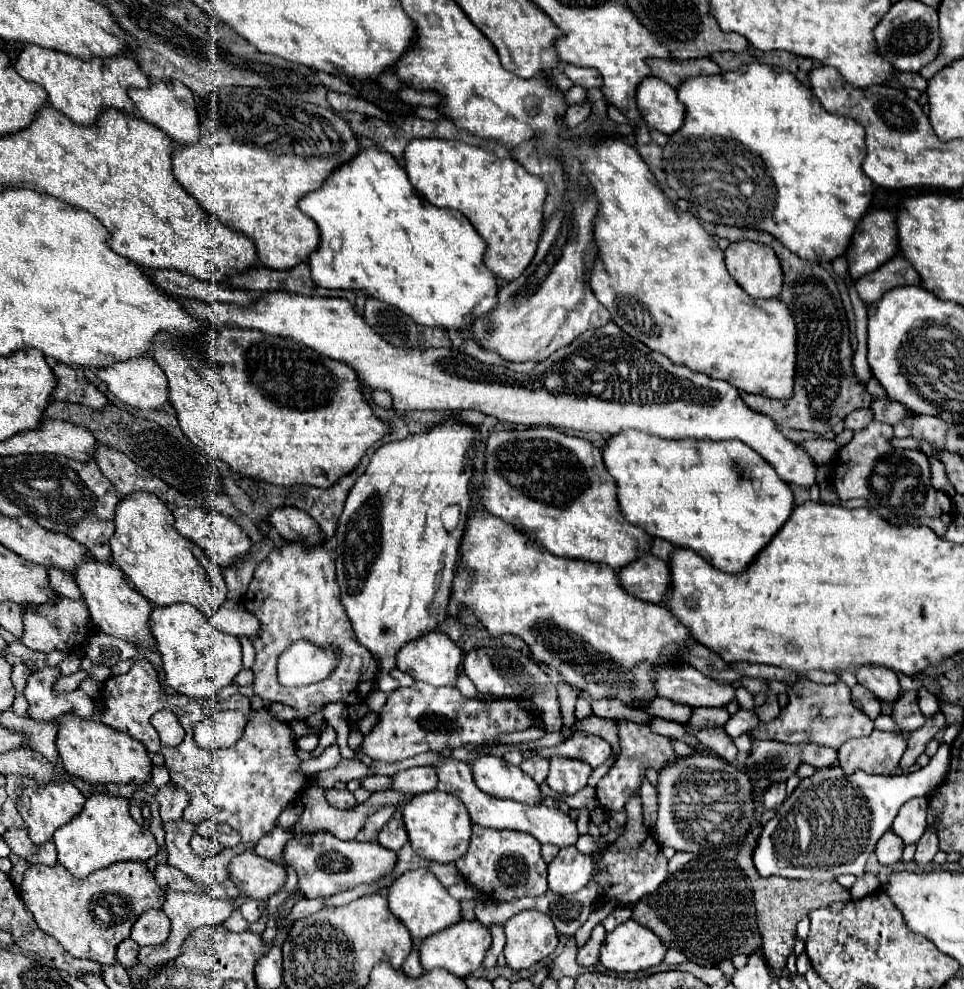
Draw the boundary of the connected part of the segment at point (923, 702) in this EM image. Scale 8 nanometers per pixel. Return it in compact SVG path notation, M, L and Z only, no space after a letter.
M921 688L921 698L919 698L919 708L921 708L921 714L925 716L925 718L931 718L931 716L935 716L937 712L939 712L939 698L937 696L933 696L933 694L929 694L925 688Z

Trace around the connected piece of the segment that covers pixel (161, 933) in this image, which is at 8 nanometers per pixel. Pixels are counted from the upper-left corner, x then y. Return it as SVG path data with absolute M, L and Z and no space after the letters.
M149 908L145 910L137 922L133 924L131 930L131 938L139 944L139 946L147 946L147 944L161 944L167 940L169 936L169 918L165 916L163 910L159 908Z

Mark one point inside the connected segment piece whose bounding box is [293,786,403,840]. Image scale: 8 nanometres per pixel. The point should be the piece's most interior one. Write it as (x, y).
(318, 816)

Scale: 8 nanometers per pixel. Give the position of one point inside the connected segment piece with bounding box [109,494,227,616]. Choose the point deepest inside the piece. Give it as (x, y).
(166, 568)

